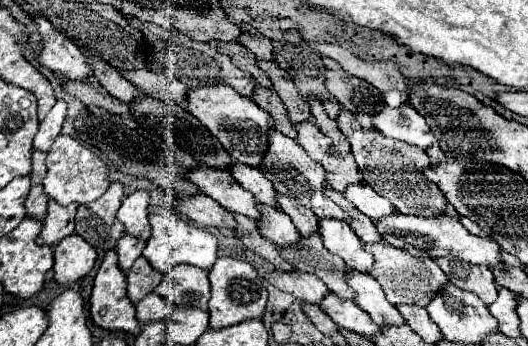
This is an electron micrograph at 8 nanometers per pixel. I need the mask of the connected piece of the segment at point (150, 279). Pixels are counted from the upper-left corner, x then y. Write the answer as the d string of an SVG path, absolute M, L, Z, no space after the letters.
M140 256L134 262L134 266L126 272L126 280L128 280L128 298L132 302L138 302L146 294L154 292L154 288L162 280L162 274L154 272L154 268L150 266L150 262L144 260L144 256Z

